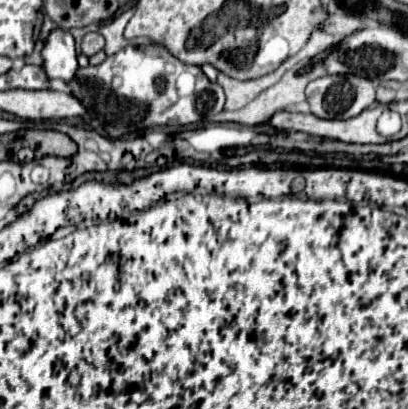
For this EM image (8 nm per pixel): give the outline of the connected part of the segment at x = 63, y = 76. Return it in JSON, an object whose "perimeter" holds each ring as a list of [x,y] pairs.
{"perimeter":[[[55,30],[49,34],[49,40],[43,48],[43,68],[51,78],[71,82],[77,72],[77,52],[75,40],[67,30]]]}

